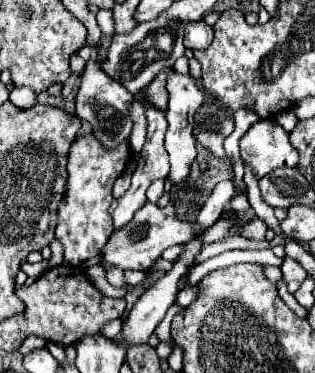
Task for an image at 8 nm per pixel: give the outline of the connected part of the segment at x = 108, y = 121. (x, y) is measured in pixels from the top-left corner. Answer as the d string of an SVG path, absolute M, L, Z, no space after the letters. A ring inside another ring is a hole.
M91 62L85 66L85 70L81 74L81 86L75 96L77 116L93 126L93 132L99 138L99 142L103 142L103 146L113 148L131 134L133 124L127 114L129 100L131 100L131 92L127 92L127 88L123 88L123 84L119 84L117 80L109 78L97 62Z

